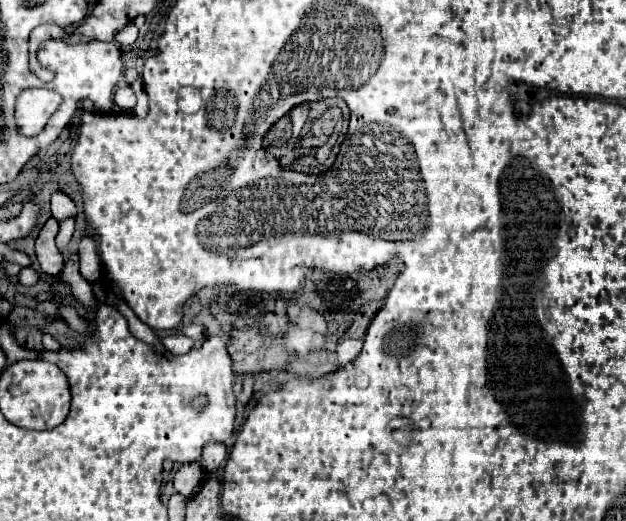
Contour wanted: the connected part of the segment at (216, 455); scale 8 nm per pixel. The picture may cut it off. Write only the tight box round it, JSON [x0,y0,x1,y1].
[201,442,227,474]

